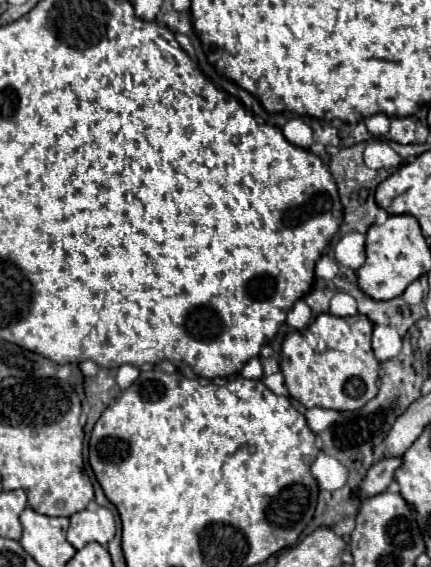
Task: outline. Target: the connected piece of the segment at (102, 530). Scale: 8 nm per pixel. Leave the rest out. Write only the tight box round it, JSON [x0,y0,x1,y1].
[66,509,114,549]

